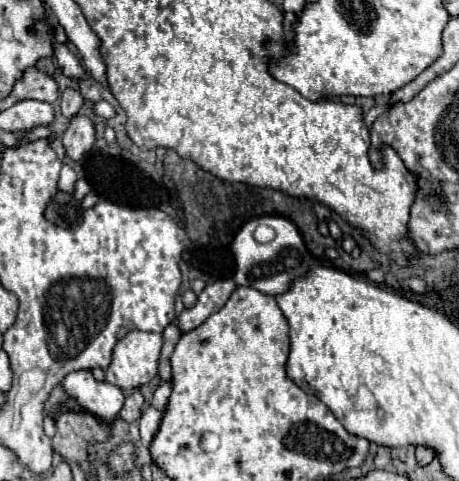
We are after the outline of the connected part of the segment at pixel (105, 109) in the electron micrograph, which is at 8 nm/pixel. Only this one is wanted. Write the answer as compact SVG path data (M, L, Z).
M105 100L95 102L95 104L93 104L93 112L95 112L97 116L101 116L101 118L111 118L111 116L115 116L115 108L113 108L109 102L105 102Z

